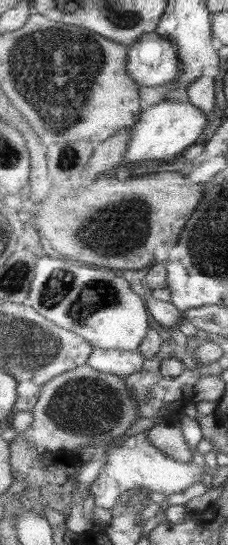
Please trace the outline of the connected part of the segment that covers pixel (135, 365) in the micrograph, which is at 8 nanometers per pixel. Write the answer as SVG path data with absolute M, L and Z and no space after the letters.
M97 348L92 352L87 364L100 372L122 377L142 370L144 361L145 358L140 349L129 351Z

